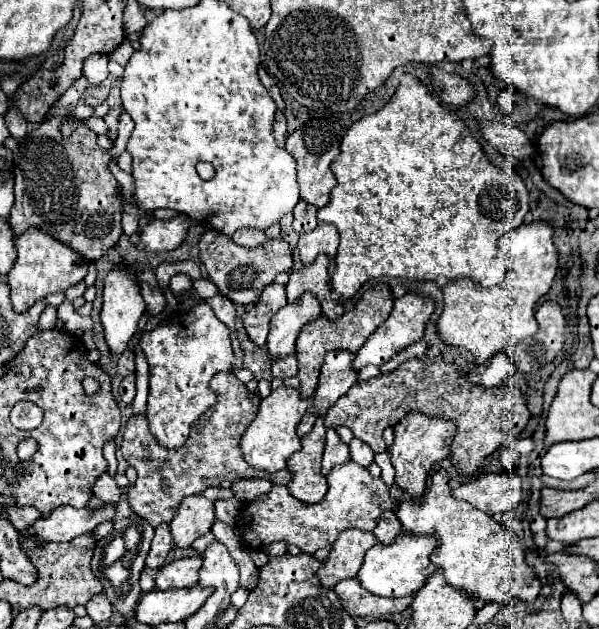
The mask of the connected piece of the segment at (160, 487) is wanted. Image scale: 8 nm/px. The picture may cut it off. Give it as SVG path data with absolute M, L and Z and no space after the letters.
M231 371L217 373L209 381L209 387L217 395L217 401L195 421L195 425L191 425L191 433L179 449L163 449L163 445L155 441L155 435L149 431L145 413L131 415L125 425L121 453L125 461L137 471L137 481L129 489L129 505L131 511L141 513L141 517L145 517L153 527L169 523L185 497L201 495L207 487L219 487L221 481L235 483L239 479L261 477L269 479L275 485L287 487L291 483L289 469L263 473L253 469L243 459L239 441L247 425L257 417L261 397L257 393L251 393L245 383L241 383Z

